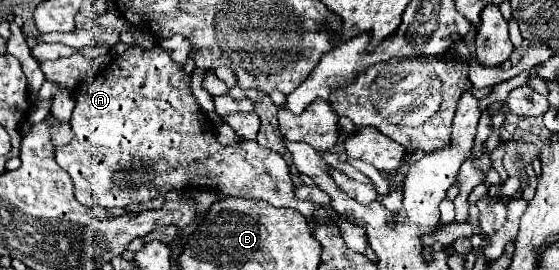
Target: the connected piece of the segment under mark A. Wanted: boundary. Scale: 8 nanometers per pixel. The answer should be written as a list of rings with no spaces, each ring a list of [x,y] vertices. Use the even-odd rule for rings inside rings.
[[[130,47],[126,49],[122,55],[116,55],[108,65],[106,69],[102,69],[98,75],[94,75],[88,83],[82,83],[76,91],[76,107],[74,107],[74,113],[72,113],[72,119],[70,119],[70,127],[72,127],[72,141],[66,143],[66,145],[58,145],[56,147],[56,161],[62,169],[68,171],[72,183],[74,183],[74,195],[76,199],[86,205],[86,207],[104,207],[104,209],[114,209],[114,207],[128,207],[132,203],[146,203],[154,197],[160,197],[160,195],[166,195],[170,189],[190,189],[190,187],[208,187],[208,189],[216,189],[224,195],[232,195],[232,197],[244,197],[244,199],[262,199],[274,207],[292,207],[292,209],[298,209],[306,219],[312,217],[314,213],[314,203],[304,203],[304,201],[298,201],[294,199],[292,191],[294,191],[294,185],[292,185],[292,179],[290,179],[290,169],[288,169],[288,163],[284,161],[284,157],[280,157],[278,153],[258,145],[258,141],[236,141],[236,145],[220,145],[216,141],[216,133],[214,133],[214,123],[206,117],[206,113],[202,113],[198,101],[194,99],[192,95],[192,87],[190,87],[190,79],[192,75],[186,73],[172,57],[170,57],[170,51],[164,51],[162,47],[152,47],[152,49],[140,49],[140,47]]]

